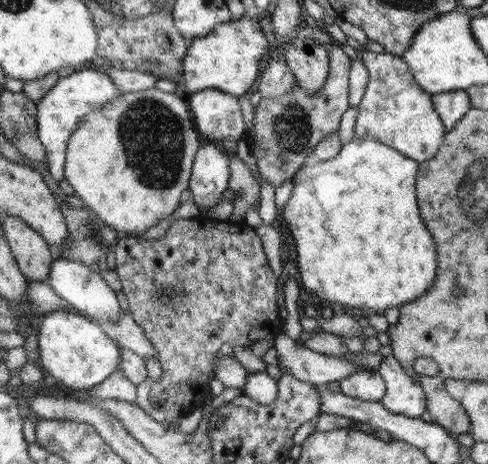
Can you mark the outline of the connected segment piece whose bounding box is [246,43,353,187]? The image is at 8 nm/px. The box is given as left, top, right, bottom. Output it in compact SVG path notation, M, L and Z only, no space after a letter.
M334 44L328 52L330 73L324 88L318 94L307 95L303 88L294 86L288 94L278 98L261 98L255 108L253 126L246 131L247 142L254 154L262 184L267 181L273 186L284 183L294 177L304 164L306 156L314 152L314 147L328 134L338 130L342 114L349 106L349 74L353 59L342 51L339 44Z

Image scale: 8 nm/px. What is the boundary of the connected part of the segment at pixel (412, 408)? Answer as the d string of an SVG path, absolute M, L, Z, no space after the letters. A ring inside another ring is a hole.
M394 355L383 357L376 372L384 379L386 393L381 404L394 414L420 417L427 411L426 395L418 381L404 371Z

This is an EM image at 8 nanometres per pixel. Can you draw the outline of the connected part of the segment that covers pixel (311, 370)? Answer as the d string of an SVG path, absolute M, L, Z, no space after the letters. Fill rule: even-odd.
M285 333L276 335L273 344L280 370L290 372L304 382L327 385L334 381L340 382L354 372L365 370L346 356L328 356L305 348L301 340L292 340Z

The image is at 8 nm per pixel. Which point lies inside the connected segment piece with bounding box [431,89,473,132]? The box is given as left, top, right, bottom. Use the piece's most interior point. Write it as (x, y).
(451, 106)

